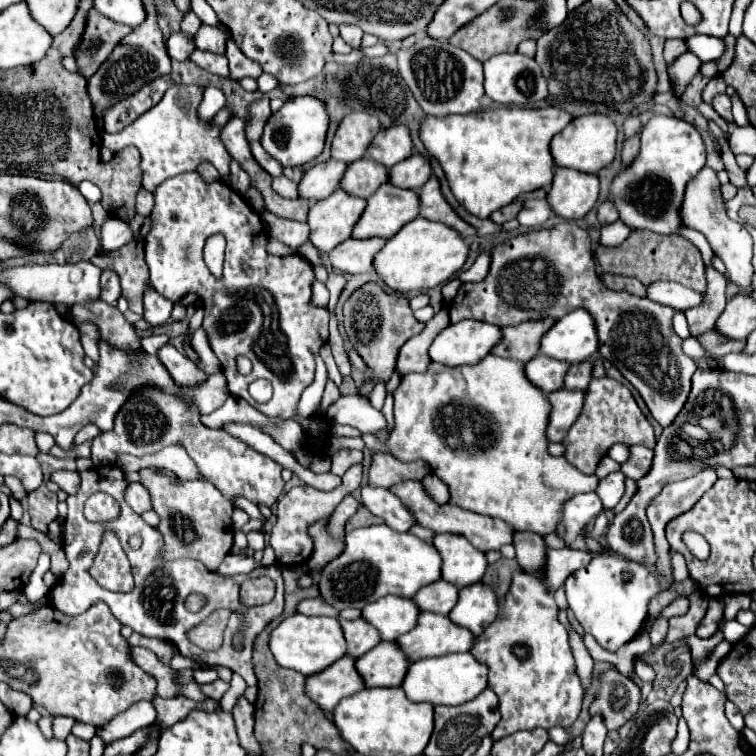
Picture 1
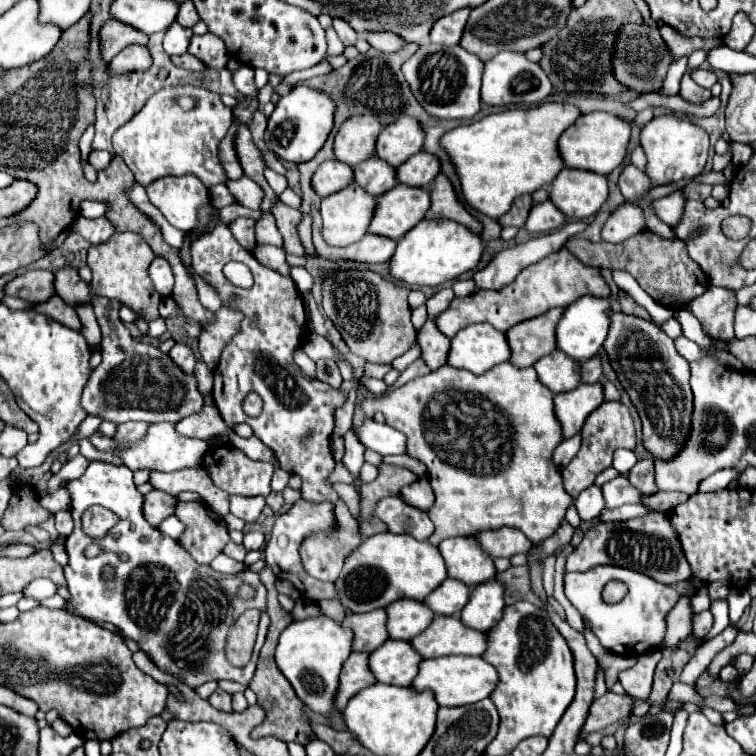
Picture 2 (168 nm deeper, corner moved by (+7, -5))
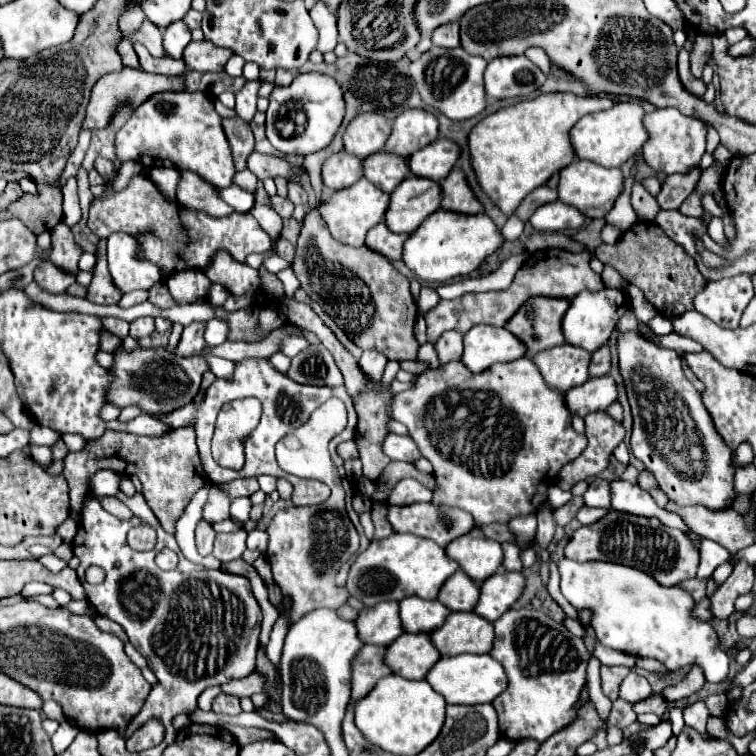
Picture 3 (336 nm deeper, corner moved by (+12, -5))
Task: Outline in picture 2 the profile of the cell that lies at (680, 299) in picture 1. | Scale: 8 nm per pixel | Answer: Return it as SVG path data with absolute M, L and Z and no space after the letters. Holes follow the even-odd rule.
M709 287L701 297L693 299L687 309L699 319L705 333L715 339L729 341L733 333L733 315L737 309L737 297L733 291L723 287Z

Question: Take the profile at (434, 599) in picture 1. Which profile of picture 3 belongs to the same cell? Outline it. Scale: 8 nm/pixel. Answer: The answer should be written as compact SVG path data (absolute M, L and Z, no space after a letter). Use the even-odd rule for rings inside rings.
M456 571L438 593L438 601L450 611L472 611L480 595L480 587L464 573Z

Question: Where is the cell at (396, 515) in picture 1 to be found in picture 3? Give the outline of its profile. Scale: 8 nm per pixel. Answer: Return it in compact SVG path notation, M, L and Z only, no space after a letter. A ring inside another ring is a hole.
M412 503L406 507L388 507L388 521L396 533L412 533L418 537L434 539L440 547L476 529L470 513L462 509L438 507L432 503Z

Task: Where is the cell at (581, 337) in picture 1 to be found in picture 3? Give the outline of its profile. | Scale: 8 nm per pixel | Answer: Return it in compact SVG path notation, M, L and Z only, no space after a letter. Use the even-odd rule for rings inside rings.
M602 289L602 291L596 291L596 293L584 291L584 293L576 295L570 301L570 307L568 307L568 311L562 319L562 333L564 333L566 343L594 353L602 345L606 345L606 341L612 335L616 321L620 319L624 309L626 309L626 297L618 289Z

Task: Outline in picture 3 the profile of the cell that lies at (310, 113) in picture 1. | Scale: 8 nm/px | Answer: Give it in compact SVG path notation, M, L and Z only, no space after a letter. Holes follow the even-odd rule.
M302 73L290 87L274 87L266 111L266 137L284 155L310 155L330 145L344 119L344 97L340 85L328 75Z

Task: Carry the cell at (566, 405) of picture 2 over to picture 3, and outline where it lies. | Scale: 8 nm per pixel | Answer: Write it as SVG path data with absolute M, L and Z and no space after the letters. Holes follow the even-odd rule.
M610 375L588 379L584 385L574 387L566 393L564 401L572 415L586 417L592 411L604 411L612 401L616 401L616 383Z

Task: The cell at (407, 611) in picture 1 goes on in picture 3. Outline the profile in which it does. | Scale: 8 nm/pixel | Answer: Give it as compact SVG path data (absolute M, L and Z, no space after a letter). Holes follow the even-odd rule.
M406 597L400 601L400 621L406 633L430 633L444 625L444 617L450 609L444 609L440 601L420 601L420 597Z

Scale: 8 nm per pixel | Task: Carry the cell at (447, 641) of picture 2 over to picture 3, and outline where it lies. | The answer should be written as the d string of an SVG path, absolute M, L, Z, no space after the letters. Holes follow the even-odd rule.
M450 613L446 623L430 633L432 645L442 657L452 657L460 653L482 655L492 649L494 627L492 623L476 617L476 613Z

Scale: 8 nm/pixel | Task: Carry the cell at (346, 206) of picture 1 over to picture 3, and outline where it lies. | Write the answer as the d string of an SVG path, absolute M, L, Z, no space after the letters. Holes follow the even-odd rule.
M366 179L356 181L354 185L334 191L328 199L324 199L318 207L322 219L326 221L326 227L330 231L332 237L336 237L340 243L352 245L352 247L362 247L364 245L364 237L368 233L368 229L372 229L374 225L378 225L384 219L384 211L388 207L390 195L376 189L376 185L372 185Z

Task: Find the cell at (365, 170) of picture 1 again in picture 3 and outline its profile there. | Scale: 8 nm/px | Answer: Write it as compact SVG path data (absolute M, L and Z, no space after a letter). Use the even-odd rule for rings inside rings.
M384 151L366 157L362 169L364 169L364 177L384 193L392 193L394 187L400 185L400 181L404 181L410 175L406 159Z

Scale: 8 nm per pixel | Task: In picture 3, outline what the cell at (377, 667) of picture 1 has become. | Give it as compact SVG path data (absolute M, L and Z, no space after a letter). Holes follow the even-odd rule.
M404 633L386 647L384 663L394 675L406 679L424 679L426 671L440 659L436 647L428 641L428 635Z

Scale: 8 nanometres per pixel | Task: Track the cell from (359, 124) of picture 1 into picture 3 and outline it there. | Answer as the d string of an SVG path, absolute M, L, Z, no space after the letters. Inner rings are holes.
M364 113L356 115L344 133L344 151L356 155L358 159L366 159L368 155L380 151L390 133L390 121L376 115Z

